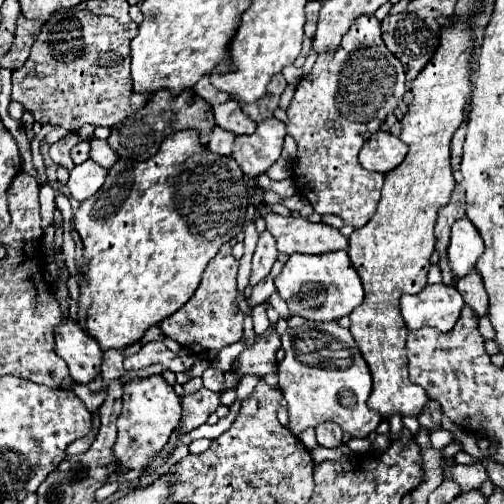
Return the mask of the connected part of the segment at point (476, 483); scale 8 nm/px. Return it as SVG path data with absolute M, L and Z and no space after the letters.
M473 463L473 465L455 465L455 467L443 467L445 477L451 477L457 481L457 485L461 487L463 493L479 489L481 483L487 479L487 471L481 467L481 463Z

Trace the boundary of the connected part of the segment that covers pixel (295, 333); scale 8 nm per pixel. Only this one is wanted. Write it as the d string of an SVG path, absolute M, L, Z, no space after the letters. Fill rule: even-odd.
M293 315L287 321L287 331L281 335L281 343L285 359L279 363L277 375L279 389L289 403L289 431L293 435L323 421L339 423L353 437L369 437L377 429L381 415L367 407L371 373L349 329L339 327L337 321L315 323Z

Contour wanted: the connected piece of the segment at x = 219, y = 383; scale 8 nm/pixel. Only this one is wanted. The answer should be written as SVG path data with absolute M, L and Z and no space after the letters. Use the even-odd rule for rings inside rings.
M209 365L209 367L203 371L201 379L203 379L205 389L215 391L215 393L221 393L221 391L223 391L223 385L225 385L225 381L223 381L223 371L219 371L217 367Z

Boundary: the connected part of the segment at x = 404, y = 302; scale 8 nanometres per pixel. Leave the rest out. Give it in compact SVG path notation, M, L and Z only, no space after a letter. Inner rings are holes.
M427 285L417 295L401 297L401 313L411 331L421 327L435 327L451 331L463 309L461 293L451 285Z

